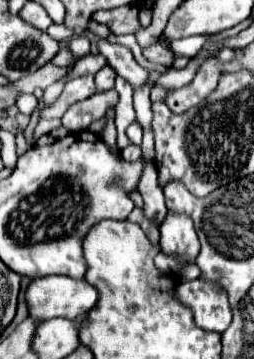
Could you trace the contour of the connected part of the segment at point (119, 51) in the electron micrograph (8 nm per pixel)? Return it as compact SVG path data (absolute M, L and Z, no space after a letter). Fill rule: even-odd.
M99 40L99 52L107 58L107 62L111 64L111 68L113 68L119 76L123 76L133 88L145 84L145 80L147 80L147 70L137 64L137 60L133 58L131 50L123 48L123 46L109 44L107 40Z

